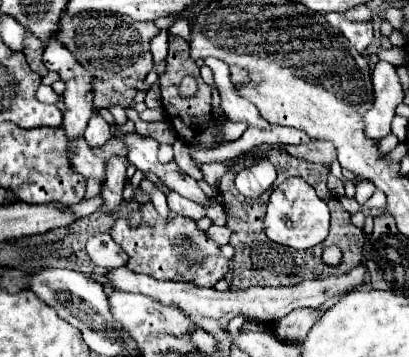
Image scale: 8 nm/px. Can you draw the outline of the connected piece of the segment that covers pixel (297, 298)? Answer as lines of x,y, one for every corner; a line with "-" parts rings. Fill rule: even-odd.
362,264
354,266
350,272
346,274
338,274
338,276
328,276
324,280
310,280
310,282
300,282
296,286
288,286
288,288
260,288
260,286
252,286
252,288
244,288
244,290
226,290
226,292
218,292
214,288
202,288
202,286
192,286
192,284
184,284
184,282
170,282
170,280
156,280
150,278
146,274
136,274
132,270
128,270
126,266
108,270
108,274
104,274
106,282
102,284
106,290
120,290
120,292
140,292
146,294
154,300
158,300
164,306
176,306
180,310
186,312
186,316
190,320
194,320
198,326
202,326
204,330
208,330
214,336
226,336
224,334
224,326
230,322
230,318
234,316
243,316
246,320
256,320
258,322
274,322
280,316
286,316
288,312
296,310
296,308
318,308
320,304
324,304
324,300
330,300
334,296
344,296
352,290
358,290
364,286
364,278
366,278
366,270

